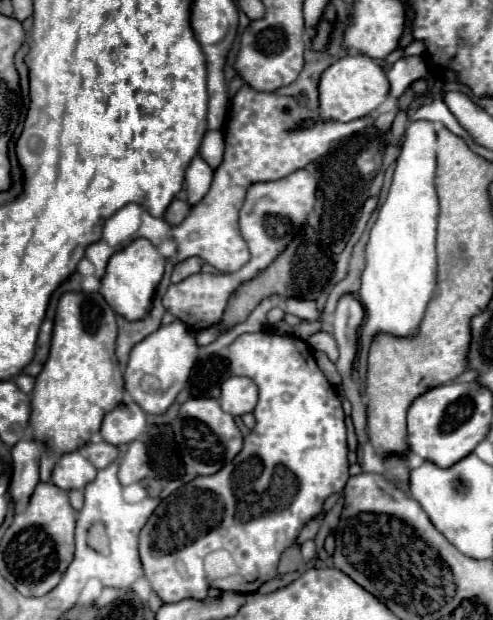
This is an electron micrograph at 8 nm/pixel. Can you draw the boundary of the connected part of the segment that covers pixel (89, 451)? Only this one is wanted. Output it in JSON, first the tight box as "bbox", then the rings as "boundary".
{"bbox":[83,442,119,468],"boundary":[[[109,442],[87,444],[83,452],[85,452],[87,460],[89,460],[95,468],[105,468],[105,466],[109,466],[113,460],[117,460],[117,456],[119,456],[117,446],[109,444]]]}

